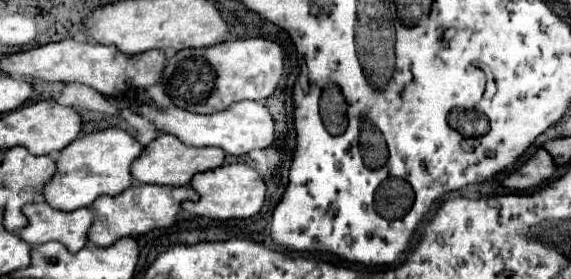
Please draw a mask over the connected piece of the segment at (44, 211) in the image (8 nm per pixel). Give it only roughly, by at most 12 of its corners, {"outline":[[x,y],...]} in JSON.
{"outline":[[47,202],[23,208],[19,236],[31,246],[55,240],[69,252],[87,244],[89,208],[63,212]]}

